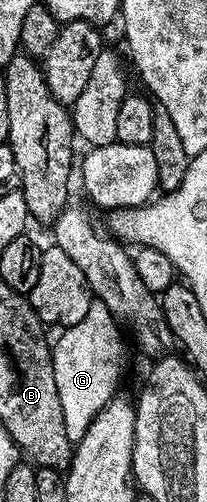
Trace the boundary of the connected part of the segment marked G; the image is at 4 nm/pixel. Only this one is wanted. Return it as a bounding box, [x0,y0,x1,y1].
[51,300,123,443]

